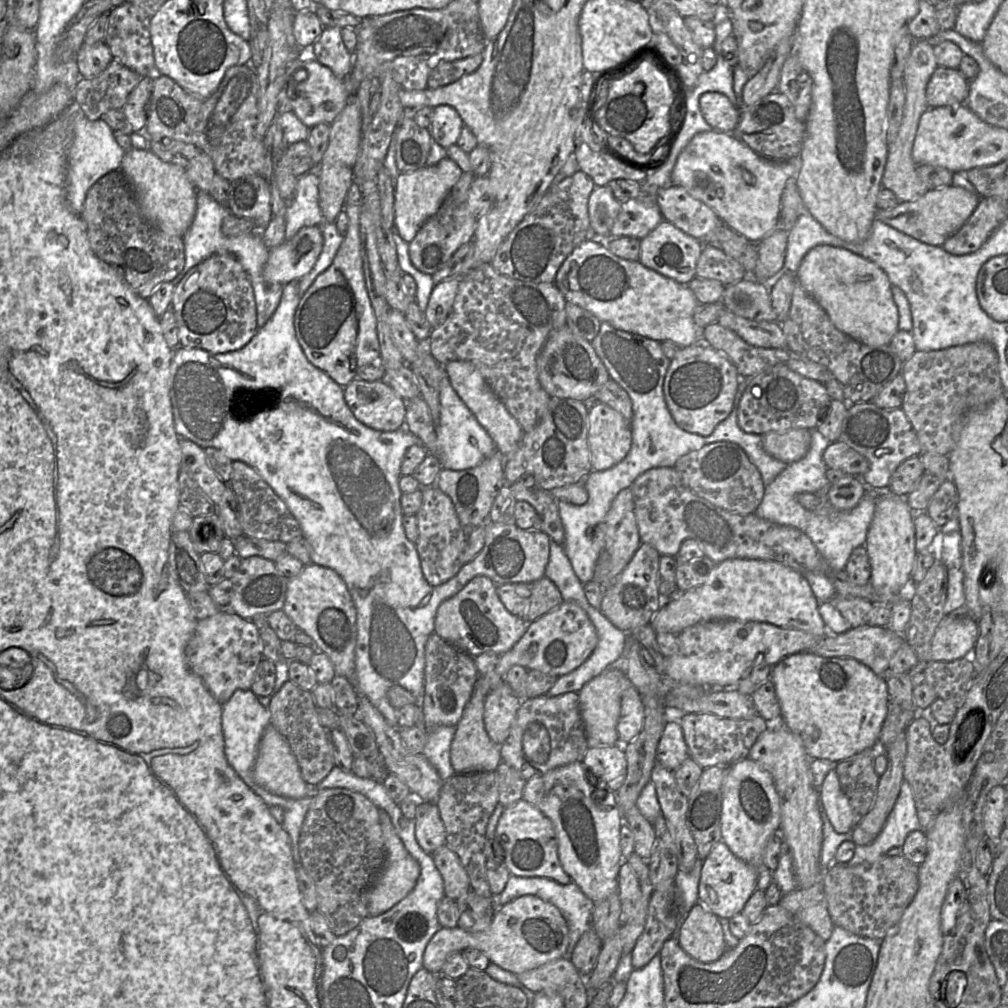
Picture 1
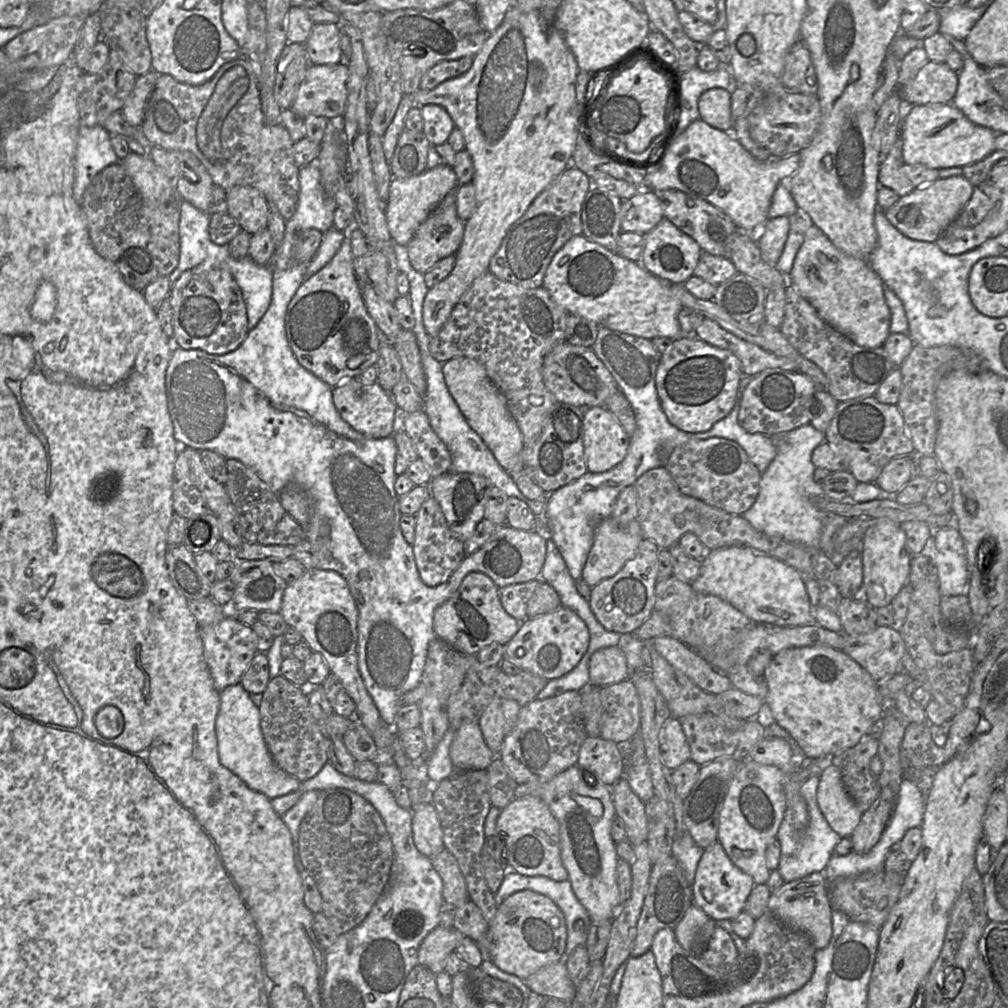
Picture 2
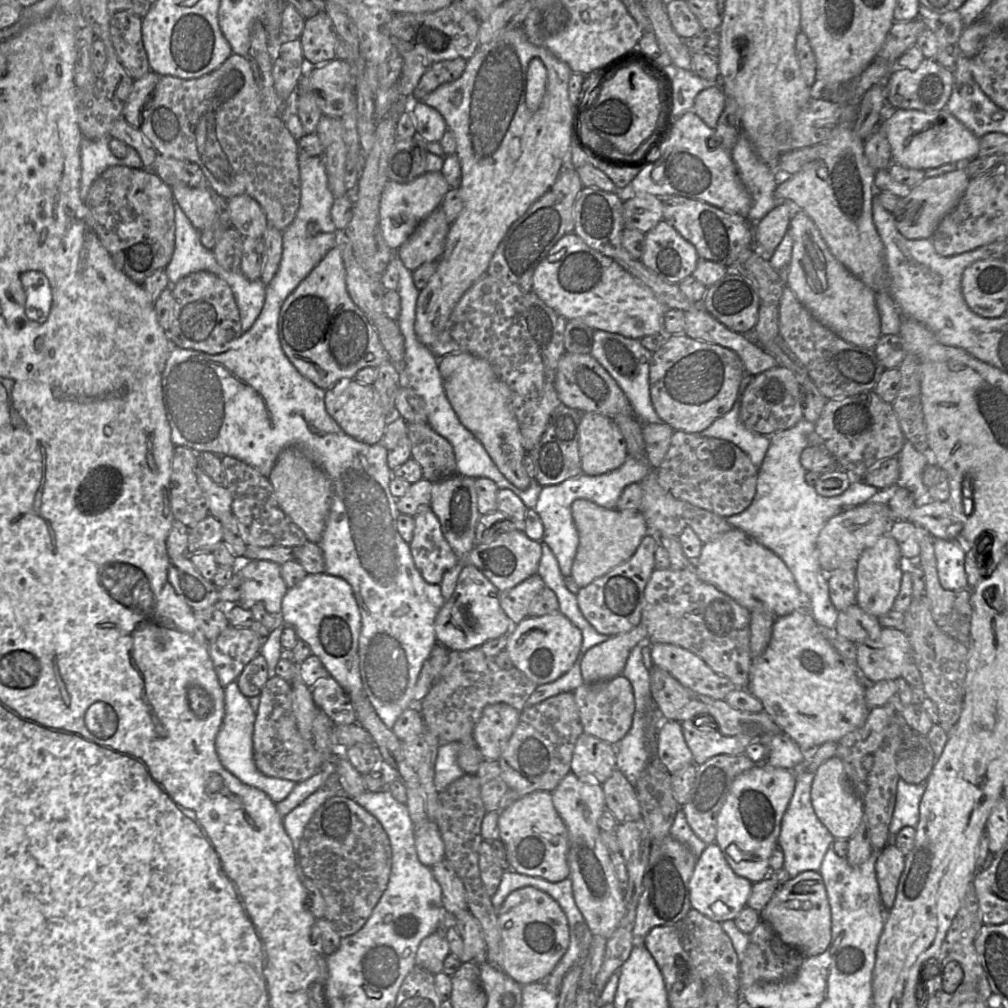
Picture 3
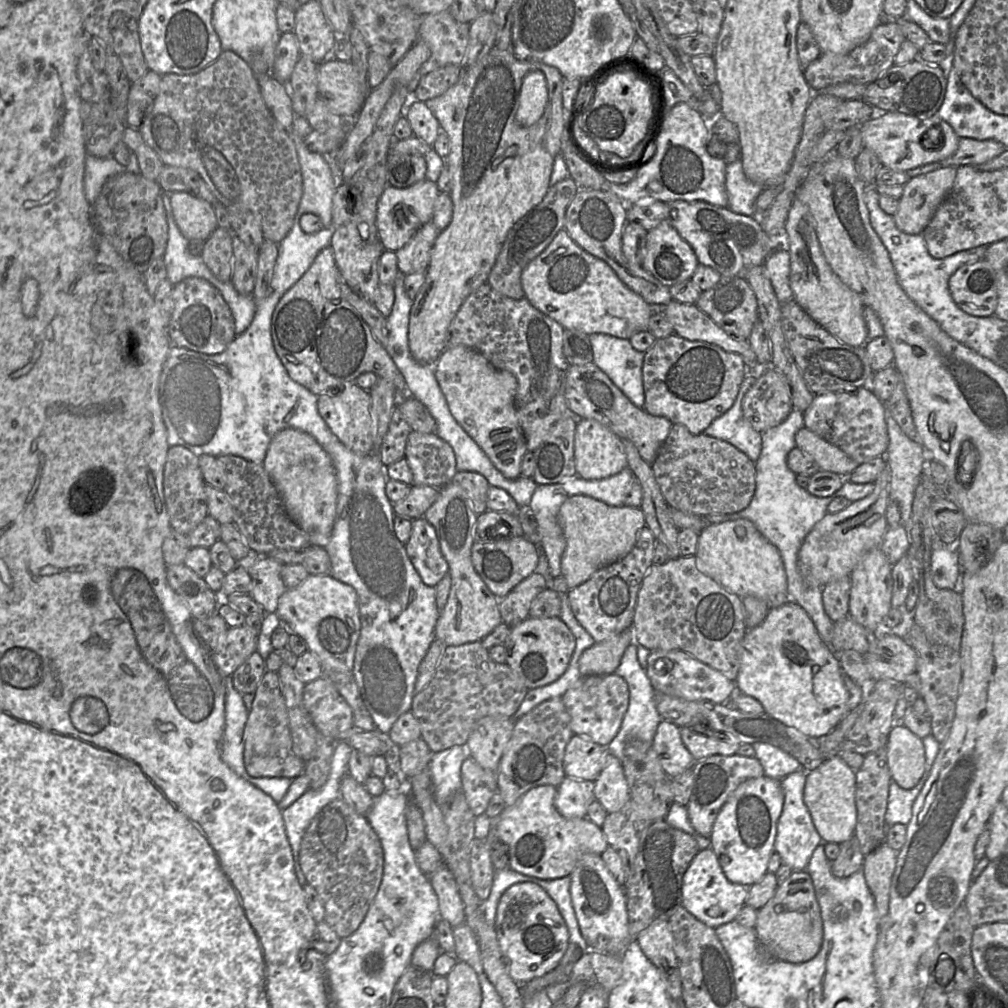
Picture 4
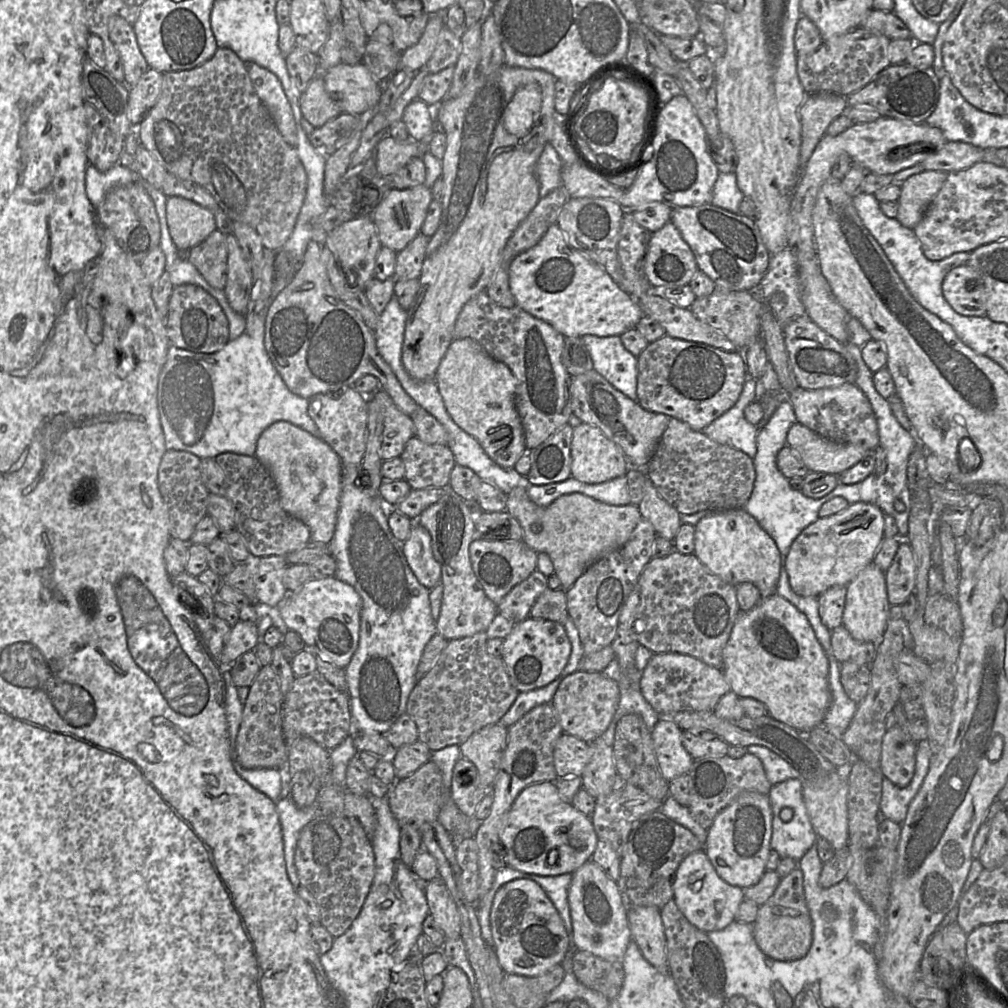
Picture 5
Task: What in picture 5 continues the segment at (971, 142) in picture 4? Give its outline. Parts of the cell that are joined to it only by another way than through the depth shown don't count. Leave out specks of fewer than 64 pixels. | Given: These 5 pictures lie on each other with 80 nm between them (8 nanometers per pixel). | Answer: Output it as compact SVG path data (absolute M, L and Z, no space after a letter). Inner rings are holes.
M947 141L934 155L921 164L924 170L956 172L984 159L984 149L964 142Z

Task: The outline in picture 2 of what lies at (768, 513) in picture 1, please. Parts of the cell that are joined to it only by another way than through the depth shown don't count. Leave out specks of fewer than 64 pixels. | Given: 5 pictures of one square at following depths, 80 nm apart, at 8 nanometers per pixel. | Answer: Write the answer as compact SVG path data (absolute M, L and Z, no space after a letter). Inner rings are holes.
M806 424L798 428L795 428L791 431L788 431L786 433L780 434L778 436L769 436L769 437L771 437L772 440L775 442L776 455L774 459L772 460L772 462L770 463L770 465L768 466L768 468L761 474L760 485L759 485L760 489L759 489L757 499L755 500L751 508L747 510L745 513L743 513L742 516L752 525L754 529L756 529L757 531L763 533L764 535L770 538L776 538L776 539L780 539L780 540L788 541L788 542L796 542L796 543L800 543L803 545L818 548L822 528L824 526L825 514L834 514L834 513L823 513L822 511L817 509L815 506L813 506L811 503L811 498L824 494L822 485L816 483L813 478L816 467L811 461L811 455L812 455L813 450L817 446L821 445L822 443L826 443L825 434L823 432L818 431L811 424Z

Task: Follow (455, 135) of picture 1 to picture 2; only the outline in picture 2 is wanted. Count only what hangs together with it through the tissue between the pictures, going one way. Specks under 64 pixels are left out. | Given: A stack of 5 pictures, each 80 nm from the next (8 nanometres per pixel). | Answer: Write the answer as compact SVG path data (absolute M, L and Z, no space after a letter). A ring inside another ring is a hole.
M428 104L420 107L423 117L422 132L432 146L447 143L455 124L449 113L439 105Z

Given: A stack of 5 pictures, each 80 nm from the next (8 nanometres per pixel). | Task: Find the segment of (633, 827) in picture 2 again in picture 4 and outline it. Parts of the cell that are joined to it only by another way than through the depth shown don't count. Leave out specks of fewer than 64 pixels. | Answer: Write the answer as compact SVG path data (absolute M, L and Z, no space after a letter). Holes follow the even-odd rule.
M611 753L594 781L594 797L607 813L619 811L631 799L621 761Z

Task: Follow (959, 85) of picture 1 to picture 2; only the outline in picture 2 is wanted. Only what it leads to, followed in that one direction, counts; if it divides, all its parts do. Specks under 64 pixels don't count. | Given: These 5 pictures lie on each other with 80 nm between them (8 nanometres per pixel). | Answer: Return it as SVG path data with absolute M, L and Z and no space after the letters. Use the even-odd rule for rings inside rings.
M927 61L917 75L906 85L898 88L904 104L910 105L942 105L951 104L958 85L958 73L944 63Z

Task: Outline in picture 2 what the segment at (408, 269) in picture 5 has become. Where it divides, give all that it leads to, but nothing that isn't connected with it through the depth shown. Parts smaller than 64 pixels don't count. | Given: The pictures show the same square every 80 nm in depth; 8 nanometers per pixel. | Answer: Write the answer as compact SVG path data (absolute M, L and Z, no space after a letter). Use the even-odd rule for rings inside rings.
M459 184L444 197L406 245L412 267L422 274L430 270L439 260L455 254L462 243L465 221L461 220L457 214L458 187Z

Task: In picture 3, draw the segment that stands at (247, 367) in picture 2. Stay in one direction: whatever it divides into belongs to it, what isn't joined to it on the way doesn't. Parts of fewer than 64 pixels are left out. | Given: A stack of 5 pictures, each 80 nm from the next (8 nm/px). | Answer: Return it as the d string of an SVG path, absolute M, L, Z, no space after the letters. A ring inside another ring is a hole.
M300 152L298 165L300 205L293 222L283 232L281 261L268 285L260 278L249 280L240 270L223 269L212 250L202 245L201 231L192 225L175 203L175 249L165 269L170 284L198 271L208 271L225 280L233 291L243 334L229 350L218 354L171 345L161 377L163 403L171 427L171 441L175 446L186 446L195 453L207 451L219 457L235 457L268 479L281 451L297 447L327 474L331 482L331 506L322 538L317 543L323 552L324 572L343 578L353 589L361 615L358 654L363 688L381 721L392 729L400 714L411 705L416 705L413 703L414 688L424 662L438 643L435 621L446 600L440 584L429 584L423 579L414 564L409 544L398 532L397 518L401 513L397 509L397 499L389 489L393 475L385 446L382 443L368 445L347 435L327 413L325 391L303 377L281 347L278 320L283 303L340 240L340 232L336 232L331 217L335 198L329 188L323 159ZM309 222L318 223L321 232L310 235L307 231Z

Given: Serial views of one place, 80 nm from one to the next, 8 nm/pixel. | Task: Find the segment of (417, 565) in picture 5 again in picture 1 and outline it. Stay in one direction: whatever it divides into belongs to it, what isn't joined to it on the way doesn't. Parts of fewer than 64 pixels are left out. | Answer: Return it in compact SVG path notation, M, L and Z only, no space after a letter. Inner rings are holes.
M438 487L423 489L423 502L416 514L418 523L418 539L415 543L423 575L431 586L439 586L456 576L463 563L463 553L468 538L465 528L455 511L454 505Z

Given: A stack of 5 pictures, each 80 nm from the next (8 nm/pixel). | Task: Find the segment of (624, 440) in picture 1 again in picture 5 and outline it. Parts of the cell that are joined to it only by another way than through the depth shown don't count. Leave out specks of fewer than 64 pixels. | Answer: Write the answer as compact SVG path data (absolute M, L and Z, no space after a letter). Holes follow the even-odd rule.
M582 423L573 428L571 441L571 477L576 480L598 484L624 476L631 469L621 447L608 439L596 426Z

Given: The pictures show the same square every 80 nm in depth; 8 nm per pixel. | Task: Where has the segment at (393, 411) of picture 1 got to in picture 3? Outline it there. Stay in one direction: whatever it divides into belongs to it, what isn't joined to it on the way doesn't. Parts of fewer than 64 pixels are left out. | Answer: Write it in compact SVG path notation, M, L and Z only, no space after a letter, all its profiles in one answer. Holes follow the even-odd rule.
M356 380L336 384L333 389L325 391L324 402L327 413L347 435L368 445L381 443L388 425L387 416L372 385Z

